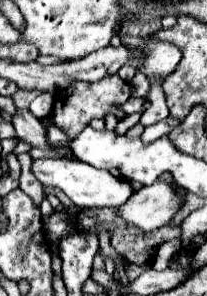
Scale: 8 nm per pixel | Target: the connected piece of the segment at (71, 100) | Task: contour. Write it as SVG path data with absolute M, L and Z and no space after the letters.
M111 75L111 77L105 77L97 83L73 83L67 91L66 96L61 97L59 94L56 97L53 113L51 113L51 121L71 139L75 139L75 135L79 135L91 119L95 117L105 117L109 113L117 115L119 119L123 119L123 111L119 111L119 105L125 103L131 93L129 93L129 85L119 77L119 75Z

